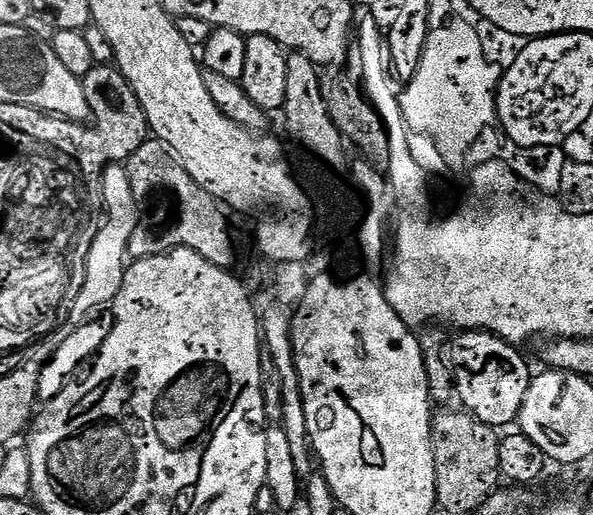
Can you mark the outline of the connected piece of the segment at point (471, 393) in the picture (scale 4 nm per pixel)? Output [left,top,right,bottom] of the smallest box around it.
[450,331,534,427]

